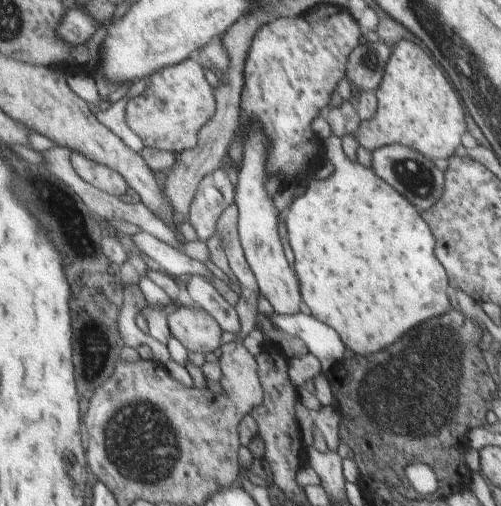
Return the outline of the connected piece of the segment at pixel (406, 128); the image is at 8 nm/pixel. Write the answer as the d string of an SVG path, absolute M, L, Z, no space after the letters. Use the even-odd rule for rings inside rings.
M398 41L391 47L391 53L385 64L381 81L376 87L376 110L371 119L361 121L349 135L355 139L358 147L367 151L373 151L381 146L399 144L415 150L417 153L431 159L448 159L453 155L453 150L459 145L459 137L465 131L465 119L463 109L457 103L457 93L449 85L447 77L441 69L435 67L435 63L423 53L421 47L409 41Z

